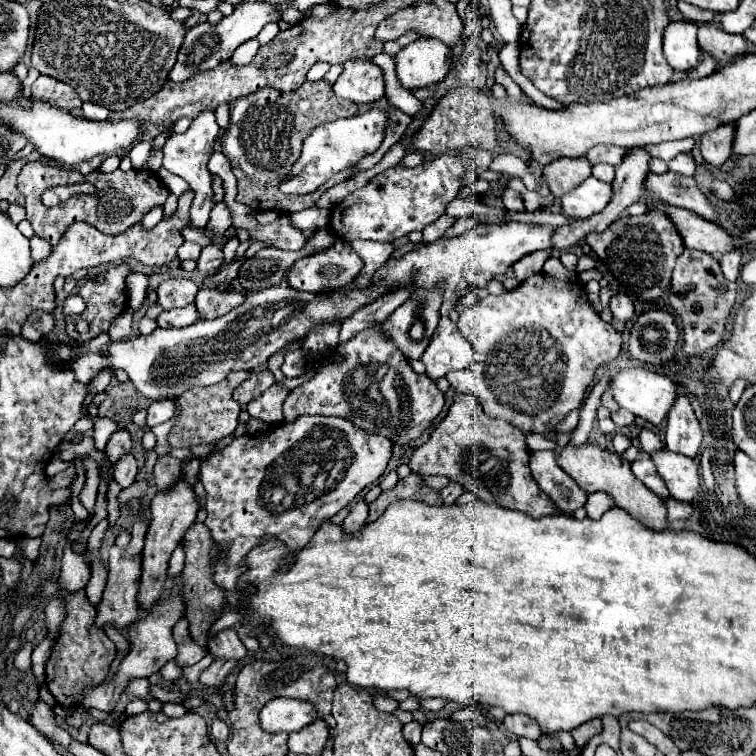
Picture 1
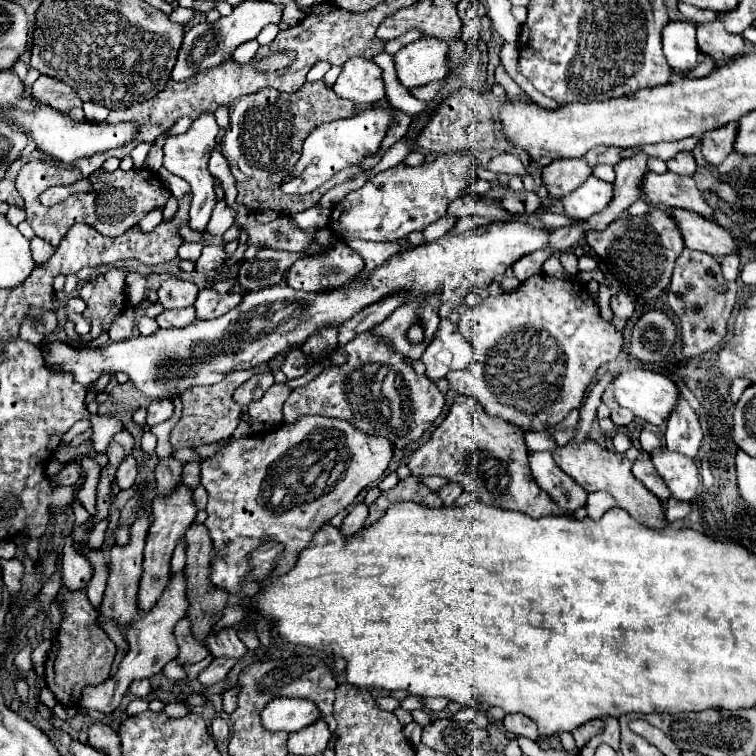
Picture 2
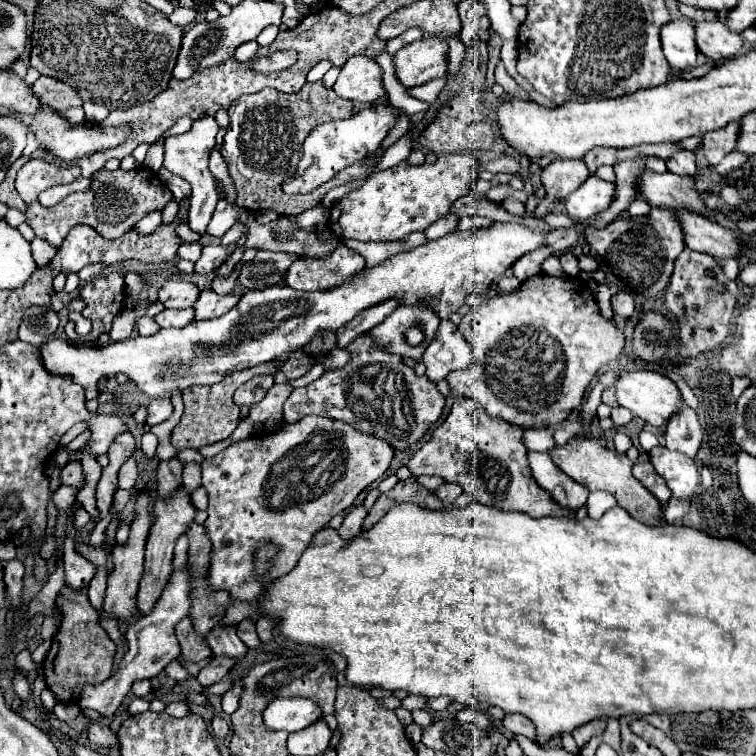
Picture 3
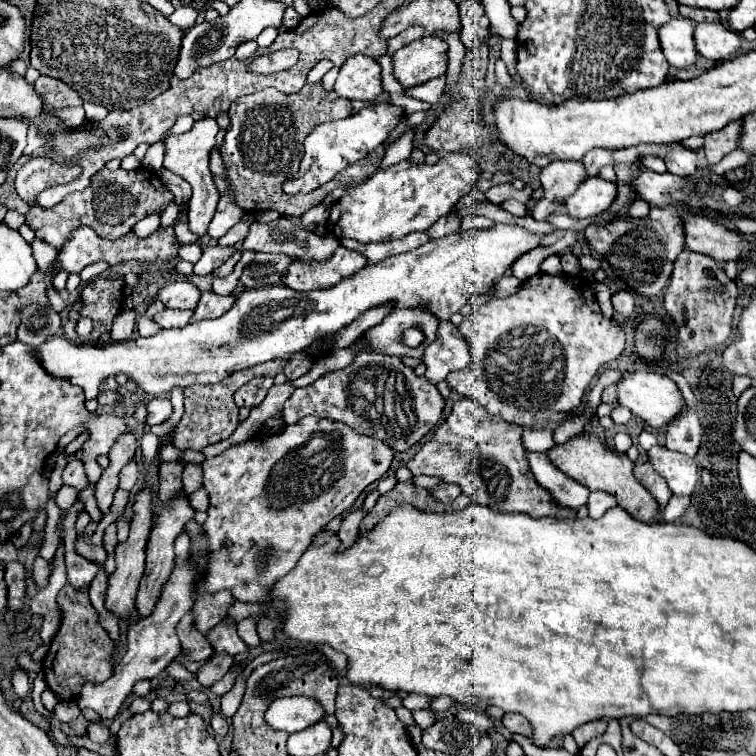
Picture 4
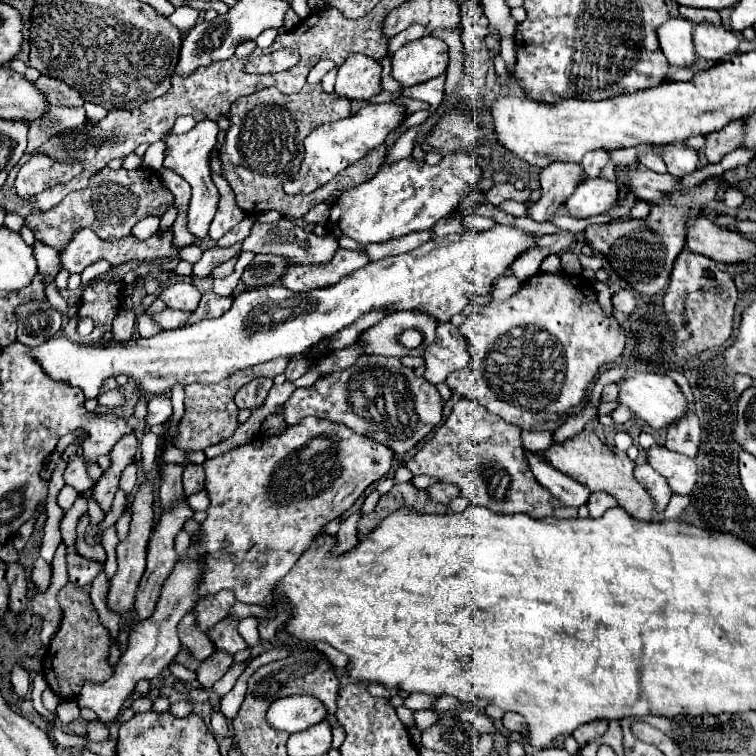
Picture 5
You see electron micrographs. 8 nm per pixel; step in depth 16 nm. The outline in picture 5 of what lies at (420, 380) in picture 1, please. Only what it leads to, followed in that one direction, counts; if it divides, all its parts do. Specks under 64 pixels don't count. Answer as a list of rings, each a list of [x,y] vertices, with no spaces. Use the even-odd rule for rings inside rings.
[[[360,356],[348,370],[328,374],[310,388],[298,388],[284,410],[288,424],[298,424],[306,416],[324,418],[388,446],[394,454],[406,454],[440,424],[442,398],[436,388],[424,378],[416,378],[414,370],[404,368],[398,358]]]

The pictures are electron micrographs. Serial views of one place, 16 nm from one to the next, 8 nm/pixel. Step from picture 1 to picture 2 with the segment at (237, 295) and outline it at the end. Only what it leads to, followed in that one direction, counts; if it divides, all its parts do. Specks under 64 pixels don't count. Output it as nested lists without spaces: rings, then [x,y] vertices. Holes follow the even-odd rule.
[[[212,288],[200,290],[198,300],[196,300],[196,304],[194,304],[194,308],[196,308],[196,318],[202,320],[202,318],[222,316],[222,314],[230,312],[232,306],[236,306],[240,300],[242,300],[242,294],[236,294],[236,292],[218,294],[218,292],[214,292]]]

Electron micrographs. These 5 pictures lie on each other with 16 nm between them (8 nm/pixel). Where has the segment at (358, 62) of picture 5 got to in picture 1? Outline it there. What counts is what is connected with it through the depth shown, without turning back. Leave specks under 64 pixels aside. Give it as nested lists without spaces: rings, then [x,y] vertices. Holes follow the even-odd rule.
[[[364,58],[348,60],[332,90],[336,96],[352,100],[354,104],[378,102],[380,98],[384,98],[382,70],[374,62]]]

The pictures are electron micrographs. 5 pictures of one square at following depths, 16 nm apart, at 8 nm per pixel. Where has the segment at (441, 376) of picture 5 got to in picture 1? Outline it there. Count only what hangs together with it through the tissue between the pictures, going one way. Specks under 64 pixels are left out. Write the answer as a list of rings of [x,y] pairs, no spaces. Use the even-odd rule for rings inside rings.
[[[440,318],[432,342],[422,356],[426,376],[436,382],[452,370],[464,370],[472,360],[472,344],[464,340],[458,326],[450,318]]]

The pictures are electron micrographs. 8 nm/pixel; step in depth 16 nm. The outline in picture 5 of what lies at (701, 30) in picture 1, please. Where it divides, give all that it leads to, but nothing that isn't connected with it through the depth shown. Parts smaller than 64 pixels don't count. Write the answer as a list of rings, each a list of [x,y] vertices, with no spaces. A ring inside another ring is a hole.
[[[698,24],[694,26],[694,48],[696,56],[704,58],[708,62],[716,62],[724,58],[726,54],[736,52],[738,38],[728,32],[724,26],[712,26],[712,24]]]

